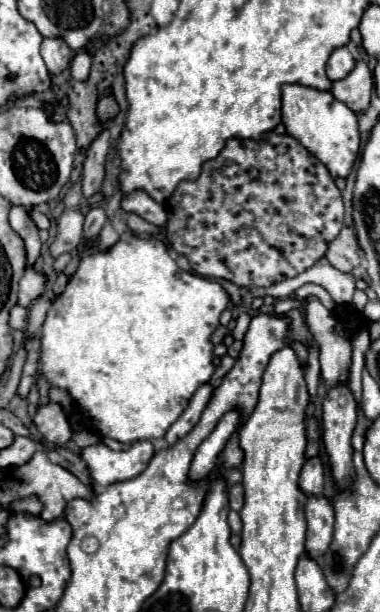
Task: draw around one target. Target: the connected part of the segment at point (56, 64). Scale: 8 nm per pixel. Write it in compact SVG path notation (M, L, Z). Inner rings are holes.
M44 38L42 42L42 58L52 74L60 74L70 66L72 60L72 50L62 38Z

